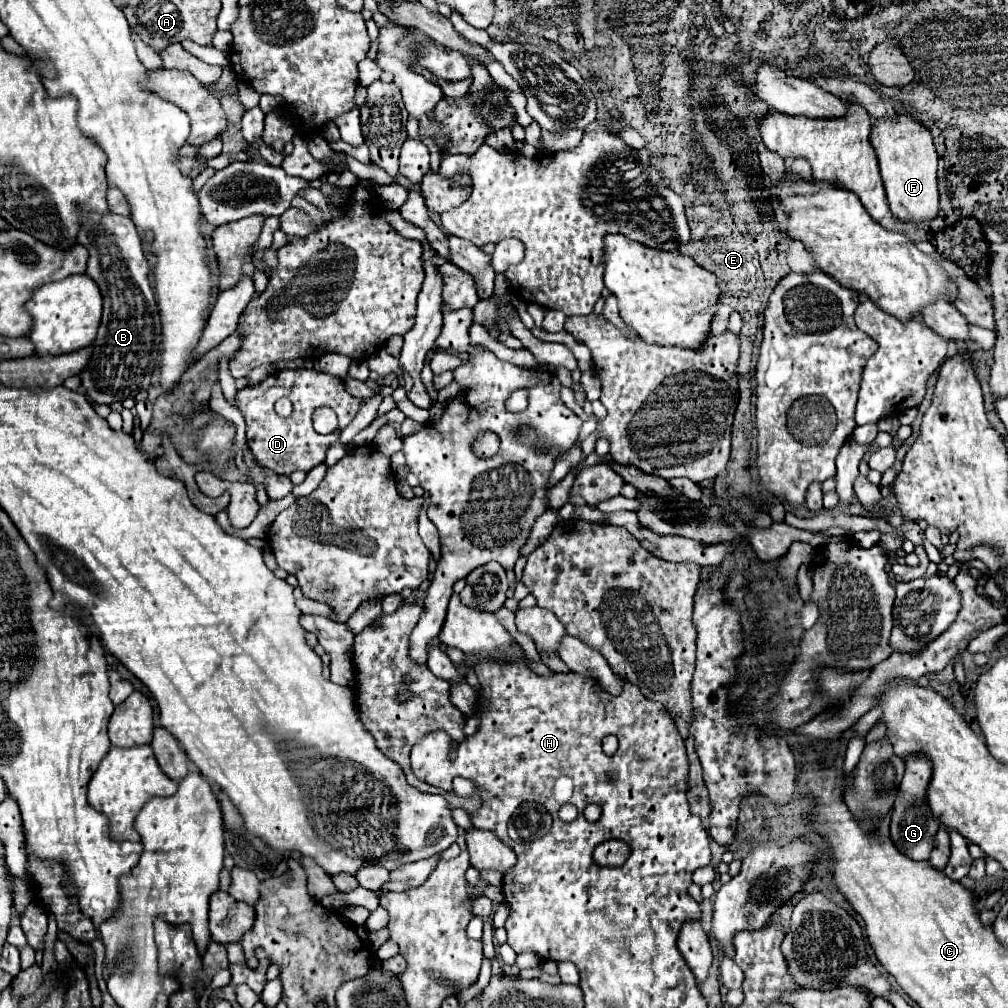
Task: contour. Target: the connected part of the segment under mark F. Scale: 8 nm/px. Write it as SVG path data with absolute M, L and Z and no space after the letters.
M901 115L891 121L875 121L871 125L871 145L879 159L879 169L893 217L915 225L931 223L937 219L937 153L931 141L931 133L919 121Z

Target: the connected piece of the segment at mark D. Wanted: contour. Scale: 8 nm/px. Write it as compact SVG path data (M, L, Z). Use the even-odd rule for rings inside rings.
M283 369L269 375L259 385L237 391L237 407L247 421L247 445L261 467L269 467L279 475L291 475L293 471L311 471L325 459L327 449L337 441L337 433L347 427L363 399L347 393L339 377L315 371L315 369ZM279 397L291 397L293 413L287 419L275 415L273 405ZM319 407L329 407L339 417L339 429L329 435L319 435L313 429L313 411Z

